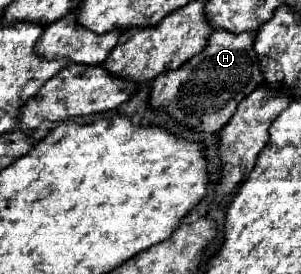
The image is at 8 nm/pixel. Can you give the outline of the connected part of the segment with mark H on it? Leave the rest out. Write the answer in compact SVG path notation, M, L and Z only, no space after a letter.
M217 29L209 37L209 45L179 69L161 73L153 79L151 105L155 109L167 111L179 125L215 133L219 131L235 113L241 99L245 99L253 89L263 83L263 71L259 57L253 49L257 31L229 33Z

